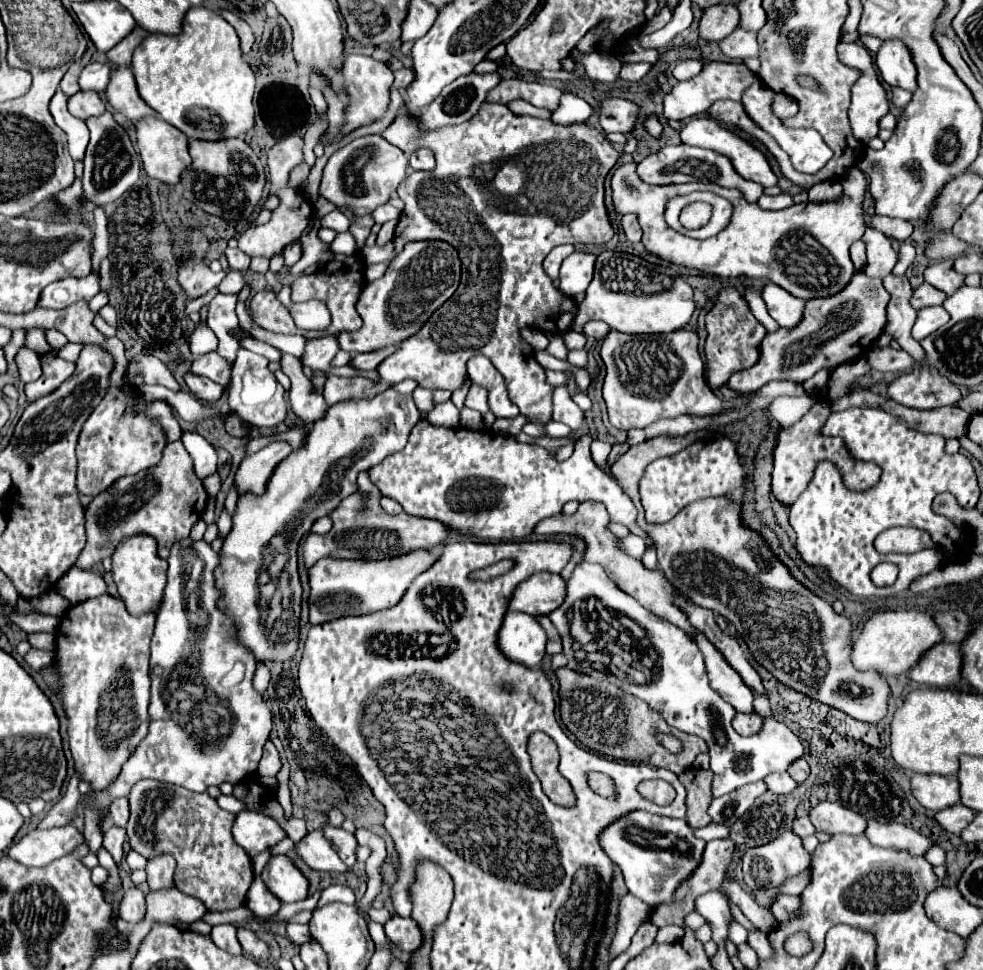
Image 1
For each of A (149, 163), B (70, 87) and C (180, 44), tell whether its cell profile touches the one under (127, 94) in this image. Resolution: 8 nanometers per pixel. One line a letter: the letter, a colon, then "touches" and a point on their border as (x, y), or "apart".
A: touches (144, 116)
B: apart
C: touches (138, 92)

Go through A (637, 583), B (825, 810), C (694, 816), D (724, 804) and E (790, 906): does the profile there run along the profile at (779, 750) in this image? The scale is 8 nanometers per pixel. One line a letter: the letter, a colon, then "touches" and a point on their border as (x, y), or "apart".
A: touches (638, 600)
B: apart
C: touches (710, 784)
D: touches (737, 788)
E: apart

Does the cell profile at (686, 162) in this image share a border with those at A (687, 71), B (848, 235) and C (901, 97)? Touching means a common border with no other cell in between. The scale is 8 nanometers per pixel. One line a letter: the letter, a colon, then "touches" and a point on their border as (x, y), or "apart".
A: apart
B: touches (739, 191)
C: apart

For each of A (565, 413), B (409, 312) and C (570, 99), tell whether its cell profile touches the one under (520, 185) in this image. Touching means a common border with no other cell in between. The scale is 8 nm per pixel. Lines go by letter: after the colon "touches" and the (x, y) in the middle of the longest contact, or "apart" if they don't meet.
A: touches (551, 405)
B: touches (455, 290)
C: touches (568, 125)

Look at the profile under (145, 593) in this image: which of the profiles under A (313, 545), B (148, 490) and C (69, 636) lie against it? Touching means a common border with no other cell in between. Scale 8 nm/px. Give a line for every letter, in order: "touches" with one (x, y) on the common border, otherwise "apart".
A: apart
B: touches (143, 533)
C: touches (130, 611)

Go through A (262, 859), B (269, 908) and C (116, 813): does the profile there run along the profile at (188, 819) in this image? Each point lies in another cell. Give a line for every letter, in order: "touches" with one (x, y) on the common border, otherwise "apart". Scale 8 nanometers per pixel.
A: touches (251, 867)
B: touches (248, 889)
C: touches (129, 811)

